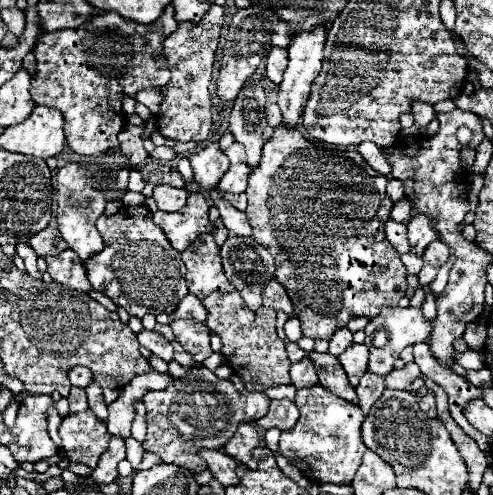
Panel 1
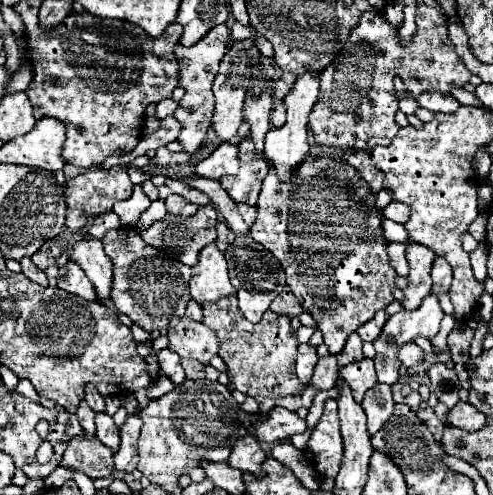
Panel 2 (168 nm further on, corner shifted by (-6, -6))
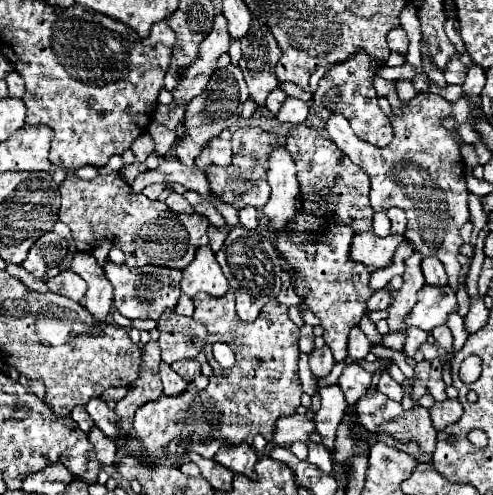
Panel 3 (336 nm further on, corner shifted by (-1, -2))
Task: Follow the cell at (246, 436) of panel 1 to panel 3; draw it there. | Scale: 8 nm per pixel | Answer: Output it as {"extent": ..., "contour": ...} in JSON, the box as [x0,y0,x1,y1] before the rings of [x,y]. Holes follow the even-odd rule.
{"extent":[215,443,257,479],"contour":[[[239,443],[239,445],[223,445],[215,457],[217,463],[221,463],[223,467],[231,469],[233,473],[245,475],[249,479],[255,479],[257,473],[253,471],[255,463],[257,463],[257,455],[255,451],[247,445],[247,443]]]}

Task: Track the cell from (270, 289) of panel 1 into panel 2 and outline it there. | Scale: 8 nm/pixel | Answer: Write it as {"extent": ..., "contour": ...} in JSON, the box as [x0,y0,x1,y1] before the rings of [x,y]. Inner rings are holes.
{"extent":[270,291,304,317],"contour":[[[282,291],[272,303],[270,303],[270,309],[278,315],[288,315],[288,317],[298,317],[304,309],[302,305],[296,301],[296,297],[290,293],[290,291]]]}

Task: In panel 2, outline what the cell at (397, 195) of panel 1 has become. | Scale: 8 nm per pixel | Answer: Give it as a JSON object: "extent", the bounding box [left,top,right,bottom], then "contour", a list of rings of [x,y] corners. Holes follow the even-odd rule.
{"extent":[384,201,410,223],"contour":[[[390,201],[384,209],[384,217],[392,219],[396,223],[406,223],[408,215],[410,215],[410,207],[406,203],[400,203],[400,201]]]}

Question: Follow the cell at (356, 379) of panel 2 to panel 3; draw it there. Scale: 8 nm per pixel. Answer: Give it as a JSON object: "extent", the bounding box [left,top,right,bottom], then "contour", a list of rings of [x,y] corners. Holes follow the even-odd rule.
{"extent":[339,363,371,405],"contour":[[[349,363],[345,365],[341,377],[339,377],[339,387],[345,391],[345,397],[347,397],[347,403],[349,405],[355,405],[369,389],[369,383],[371,383],[371,373],[367,373],[361,365],[357,363]]]}

